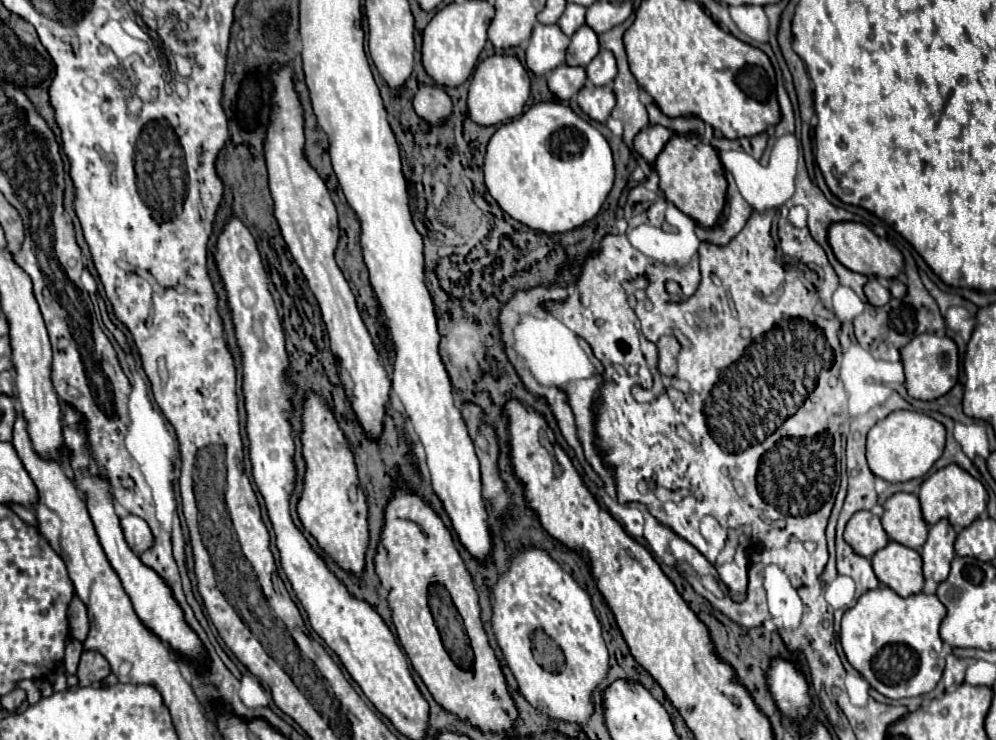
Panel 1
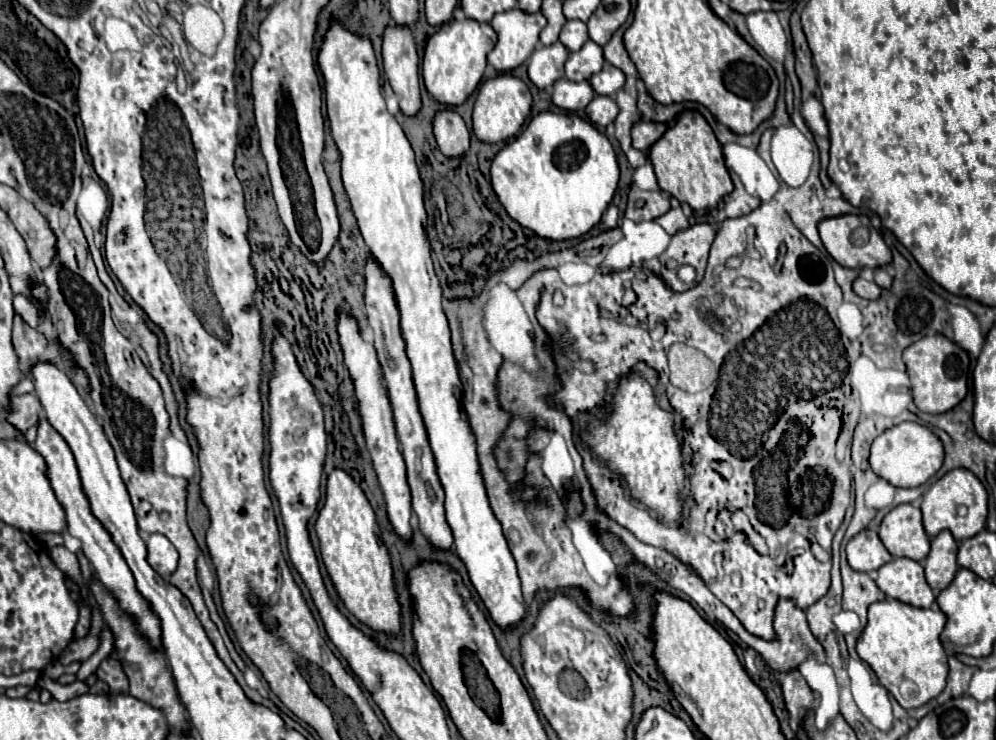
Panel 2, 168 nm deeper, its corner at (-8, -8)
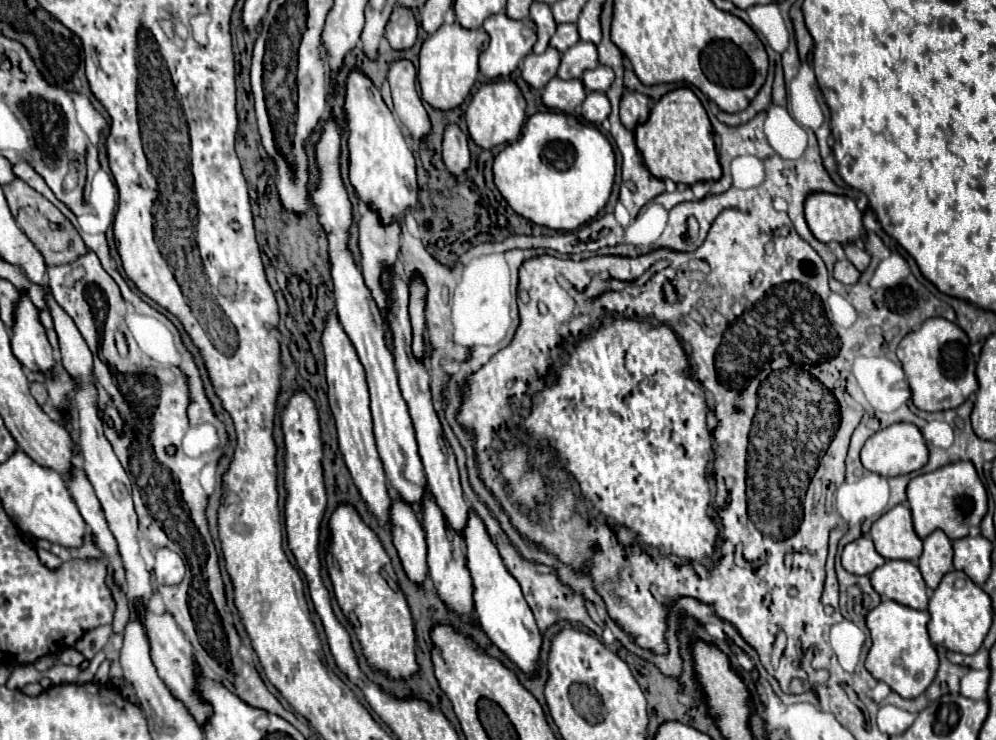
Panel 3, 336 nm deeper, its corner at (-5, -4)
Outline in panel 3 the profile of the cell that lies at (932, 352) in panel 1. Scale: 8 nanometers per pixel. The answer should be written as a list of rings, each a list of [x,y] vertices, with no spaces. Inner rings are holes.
[[[942,317],[928,319],[922,327],[910,331],[898,345],[898,359],[904,367],[904,373],[906,373],[910,391],[912,391],[912,401],[920,411],[956,409],[958,405],[962,405],[968,399],[970,393],[974,393],[978,389],[978,381],[976,381],[976,373],[974,373],[976,363],[970,353],[970,341],[956,323],[950,323]]]

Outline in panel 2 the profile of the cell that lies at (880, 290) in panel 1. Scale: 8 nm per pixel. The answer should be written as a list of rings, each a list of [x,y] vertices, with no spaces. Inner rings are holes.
[[[857,277],[853,281],[853,291],[863,299],[877,299],[881,295],[881,289],[873,281],[867,281],[863,277]]]

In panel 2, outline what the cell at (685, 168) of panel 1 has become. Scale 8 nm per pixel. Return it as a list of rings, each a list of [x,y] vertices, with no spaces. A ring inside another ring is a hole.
[[[681,111],[677,121],[673,121],[673,125],[669,125],[667,131],[651,145],[649,159],[659,187],[673,195],[679,203],[687,203],[691,209],[715,207],[733,191],[733,183],[723,161],[722,145],[705,117],[697,111]]]

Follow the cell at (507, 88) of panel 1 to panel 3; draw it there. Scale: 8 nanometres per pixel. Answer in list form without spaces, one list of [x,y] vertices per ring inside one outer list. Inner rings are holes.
[[[502,79],[490,81],[490,83],[484,83],[474,93],[464,117],[468,123],[468,133],[474,139],[474,143],[480,145],[482,149],[492,149],[496,145],[518,139],[526,119],[526,101],[514,81],[502,81]]]

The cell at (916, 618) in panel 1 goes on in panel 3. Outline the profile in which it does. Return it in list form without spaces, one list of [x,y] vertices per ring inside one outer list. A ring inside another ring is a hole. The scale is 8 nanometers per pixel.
[[[884,599],[866,617],[866,625],[872,635],[872,647],[866,655],[866,669],[874,675],[874,679],[884,681],[904,699],[922,695],[938,671],[938,655],[928,635],[928,621],[928,611],[916,611],[892,599]]]

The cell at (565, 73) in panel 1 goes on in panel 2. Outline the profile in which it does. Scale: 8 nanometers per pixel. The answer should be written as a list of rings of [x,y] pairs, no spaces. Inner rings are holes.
[[[559,79],[553,85],[553,95],[551,101],[563,111],[581,111],[589,105],[589,101],[595,97],[593,87],[589,81],[569,81],[569,79]]]

